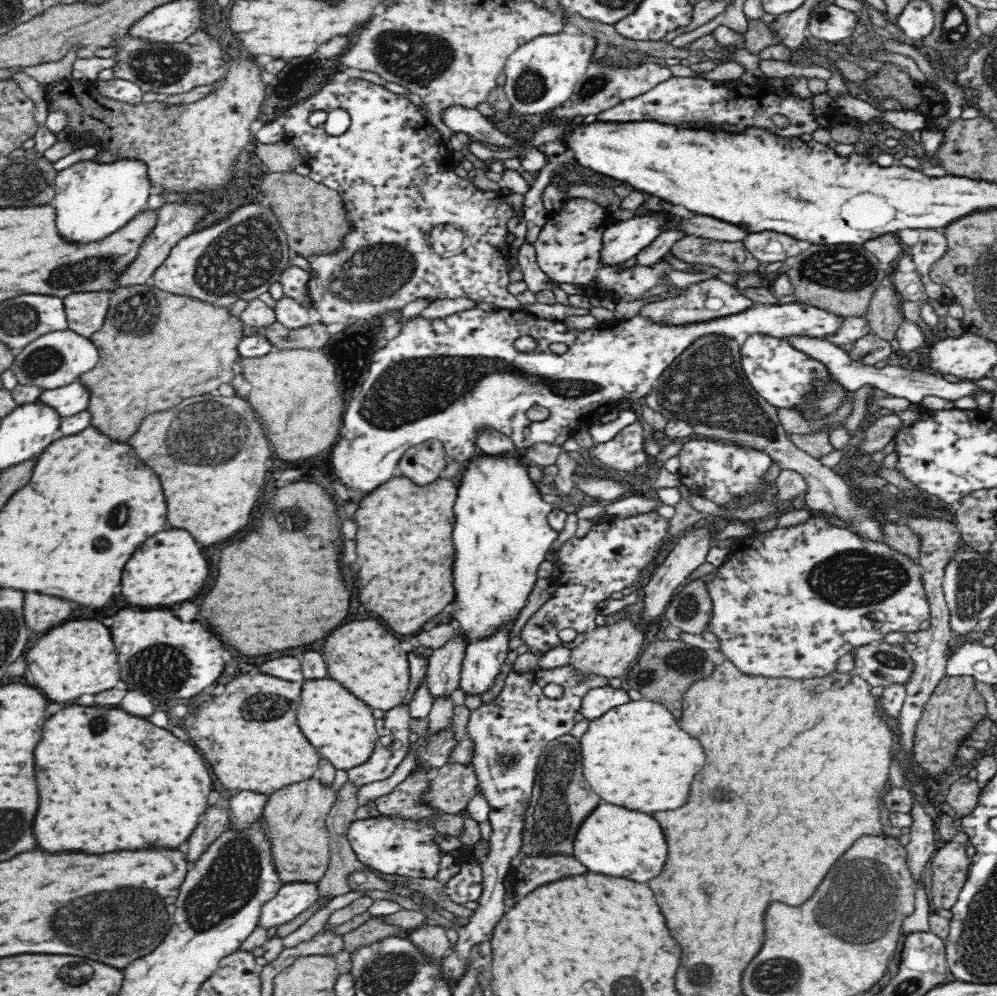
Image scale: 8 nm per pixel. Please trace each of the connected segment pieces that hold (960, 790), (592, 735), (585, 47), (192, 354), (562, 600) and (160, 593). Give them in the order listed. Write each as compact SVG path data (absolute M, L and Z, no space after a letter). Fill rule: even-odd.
M967 776L956 779L950 785L948 794L945 794L947 800L945 807L955 817L969 815L978 804L981 789L976 779Z
M643 698L604 712L604 716L589 722L587 731L581 736L581 755L584 764L584 776L588 784L600 794L606 802L618 804L638 812L660 812L676 810L688 800L690 782L704 766L704 750L700 742L678 726L678 720L666 710L665 705Z
M565 31L545 34L522 44L508 59L503 68L506 82L503 86L512 110L542 117L553 108L562 106L573 94L576 83L584 76L593 61L599 40L581 33Z
M146 282L144 284L132 284L130 286L122 286L109 293L109 309L106 315L103 327L95 332L89 339L96 345L100 355L97 365L88 372L79 376L80 381L84 385L88 385L92 395L90 397L90 404L88 411L92 414L92 424L96 428L100 428L106 436L110 436L112 440L128 440L134 432L138 432L142 420L154 412L161 412L166 408L173 408L175 405L181 404L184 399L190 397L197 397L200 395L210 395L217 393L220 384L229 384L234 377L234 368L232 365L238 358L242 358L241 354L237 351L240 341L245 337L243 328L245 324L238 315L231 313L231 306L218 306L217 304L210 304L204 300L198 300L193 296L182 296L172 294L171 292L163 291L161 288L154 287L152 283Z
M655 510L632 517L604 517L583 538L568 540L557 554L562 576L554 581L556 592L527 621L521 638L534 654L544 654L554 646L576 648L586 638L586 633L596 628L595 605L612 592L632 587L640 580L645 582L650 573L668 554L673 541L665 542L670 530L670 520ZM565 628L576 631L573 641L562 642L558 634Z
M164 530L154 534L128 560L122 572L122 594L130 604L162 608L196 596L208 578L208 560L186 530Z

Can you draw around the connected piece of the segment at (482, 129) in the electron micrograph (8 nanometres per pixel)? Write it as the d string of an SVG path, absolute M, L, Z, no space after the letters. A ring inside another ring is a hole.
M449 106L442 110L440 119L452 132L465 132L473 140L487 144L489 147L502 149L504 146L518 146L526 141L516 141L508 134L498 131L493 124L490 125L490 120L474 107Z

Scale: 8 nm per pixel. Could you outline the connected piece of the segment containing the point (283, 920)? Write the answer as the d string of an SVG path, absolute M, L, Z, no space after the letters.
M290 882L283 884L278 896L264 904L260 915L260 926L268 929L289 923L302 914L320 898L318 884L312 882Z

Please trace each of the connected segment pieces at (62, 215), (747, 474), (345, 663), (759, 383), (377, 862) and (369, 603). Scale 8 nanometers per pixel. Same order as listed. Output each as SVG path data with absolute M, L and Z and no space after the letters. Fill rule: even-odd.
M91 158L77 161L57 171L53 186L56 198L50 204L54 204L54 208L56 208L58 232L70 242L88 244L88 242L110 236L112 232L122 228L130 218L147 208L150 189L153 185L145 162L132 158L118 158L116 161L104 163L96 162L94 158Z
M692 439L677 455L681 483L694 495L704 496L716 504L728 504L734 496L742 496L758 488L764 472L773 464L768 453L750 447L738 447L714 439Z
M356 620L340 626L324 640L320 652L328 664L330 678L350 688L350 692L370 708L390 710L402 703L408 694L411 685L408 652L400 648L400 640L378 620Z
M752 335L740 345L740 351L746 379L757 395L776 408L795 410L805 397L806 399L814 397L815 388L811 385L811 381L814 381L816 376L820 381L830 376L824 363L795 349L788 340L768 335Z
M426 769L414 771L393 792L377 799L375 815L367 819L356 819L350 824L346 837L361 864L382 874L395 874L409 879L434 879L440 857L444 854L439 845L440 835L430 825L430 818L438 816L438 812L428 805L416 805L416 800L422 796L428 784L430 777Z
M398 476L366 494L358 504L354 514L354 522L358 524L358 598L368 610L378 612L394 632L416 632L424 622L440 614L456 596L452 574L452 506L456 492L457 487L450 478L440 478L434 484L420 488L408 478Z

